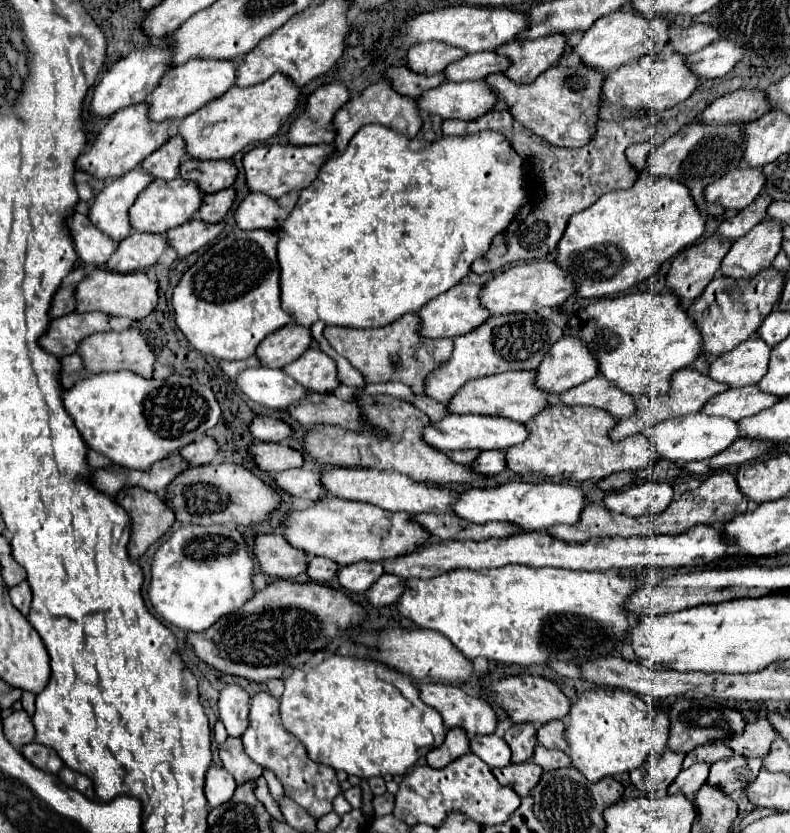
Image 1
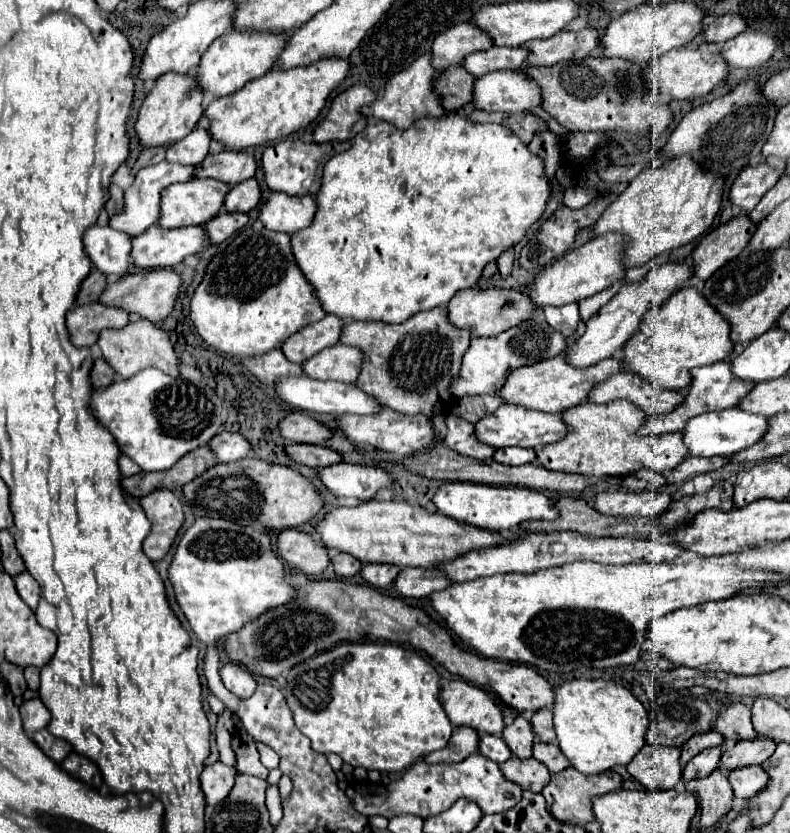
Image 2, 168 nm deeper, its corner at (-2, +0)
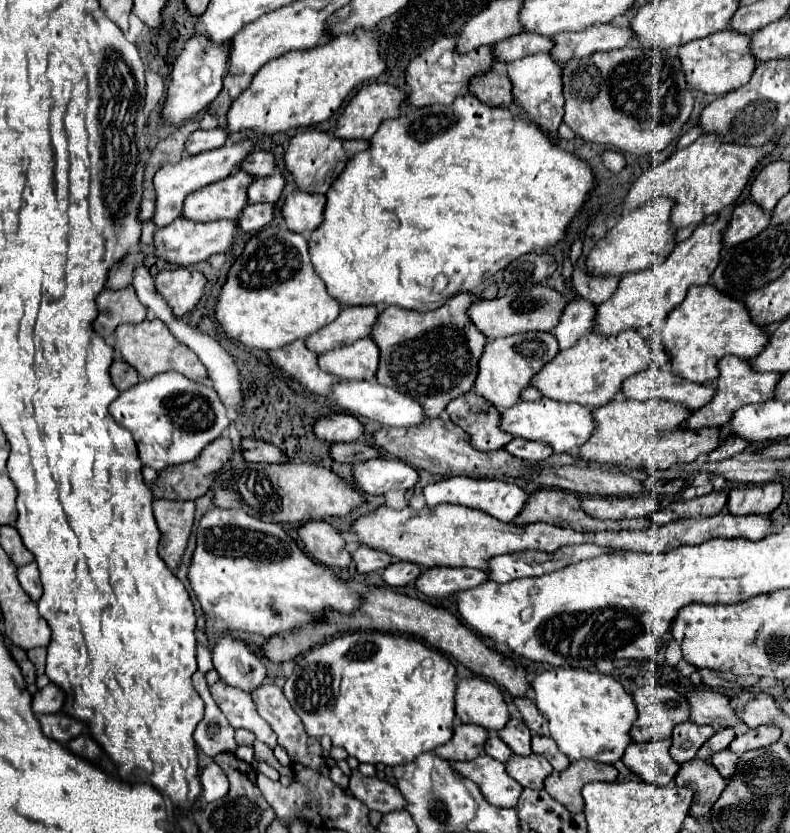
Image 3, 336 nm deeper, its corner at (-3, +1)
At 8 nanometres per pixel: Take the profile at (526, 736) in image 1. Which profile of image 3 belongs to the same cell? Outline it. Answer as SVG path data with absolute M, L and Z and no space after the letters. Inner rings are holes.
M510 719L500 731L498 731L500 739L512 749L512 753L516 755L530 755L532 749L530 749L530 729L524 725L524 721L520 719Z

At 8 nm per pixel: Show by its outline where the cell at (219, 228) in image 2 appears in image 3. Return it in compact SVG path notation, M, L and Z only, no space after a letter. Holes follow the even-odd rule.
M256 203L256 205L248 205L238 221L240 229L246 233L258 233L262 227L266 227L268 223L272 223L274 219L274 203Z

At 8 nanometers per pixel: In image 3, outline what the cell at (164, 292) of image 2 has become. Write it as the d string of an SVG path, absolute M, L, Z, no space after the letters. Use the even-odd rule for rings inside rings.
M192 267L160 271L156 277L156 287L172 305L176 317L188 315L198 305L198 301L204 295L206 283L208 279Z

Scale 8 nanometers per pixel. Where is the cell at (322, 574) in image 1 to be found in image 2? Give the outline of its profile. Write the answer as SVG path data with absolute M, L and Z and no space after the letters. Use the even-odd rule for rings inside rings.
M337 554L337 556L333 558L333 570L335 570L335 574L345 576L345 578L357 574L357 572L361 570L361 566L363 566L363 564L361 564L357 558L353 558L351 554Z

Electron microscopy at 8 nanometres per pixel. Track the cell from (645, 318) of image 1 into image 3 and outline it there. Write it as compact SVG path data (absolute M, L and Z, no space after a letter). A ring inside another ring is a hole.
M692 285L686 299L668 315L666 323L648 337L652 343L658 339L670 353L670 367L678 377L694 383L712 383L718 379L718 361L726 355L738 355L754 359L768 345L768 333L764 325L758 325L748 317L748 309L742 299L726 297L722 291L706 285Z

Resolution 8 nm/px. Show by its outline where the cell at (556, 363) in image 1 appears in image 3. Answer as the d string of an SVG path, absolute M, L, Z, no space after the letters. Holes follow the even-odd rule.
M724 213L712 225L698 225L696 231L686 241L680 241L674 247L674 251L662 265L652 265L644 271L634 271L634 273L622 275L614 295L608 301L604 301L602 305L598 305L594 331L604 333L604 335L612 335L612 333L618 333L624 329L642 331L652 323L652 319L656 315L654 313L656 307L660 309L660 317L668 317L668 313L684 301L686 289L690 285L708 283L710 273L720 263L722 237L724 237L728 223L730 223L730 215Z

